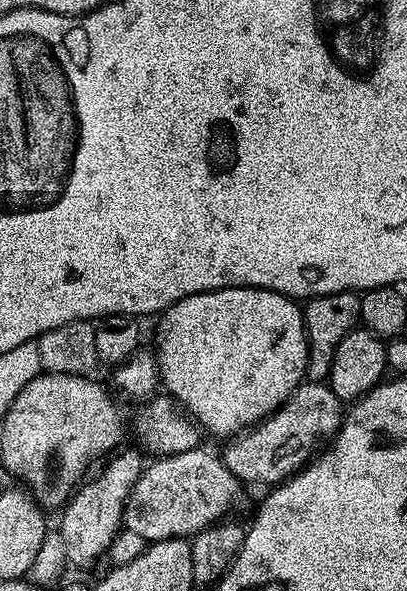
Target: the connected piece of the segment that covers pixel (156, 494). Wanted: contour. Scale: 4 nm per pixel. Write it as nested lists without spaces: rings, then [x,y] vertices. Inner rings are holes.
[[[202,446],[183,454],[154,459],[154,464],[142,471],[125,499],[123,527],[135,530],[146,542],[191,538],[199,530],[216,524],[228,513],[225,512],[228,508],[235,507],[243,489],[242,481],[227,470],[218,453],[216,456],[207,448]]]

